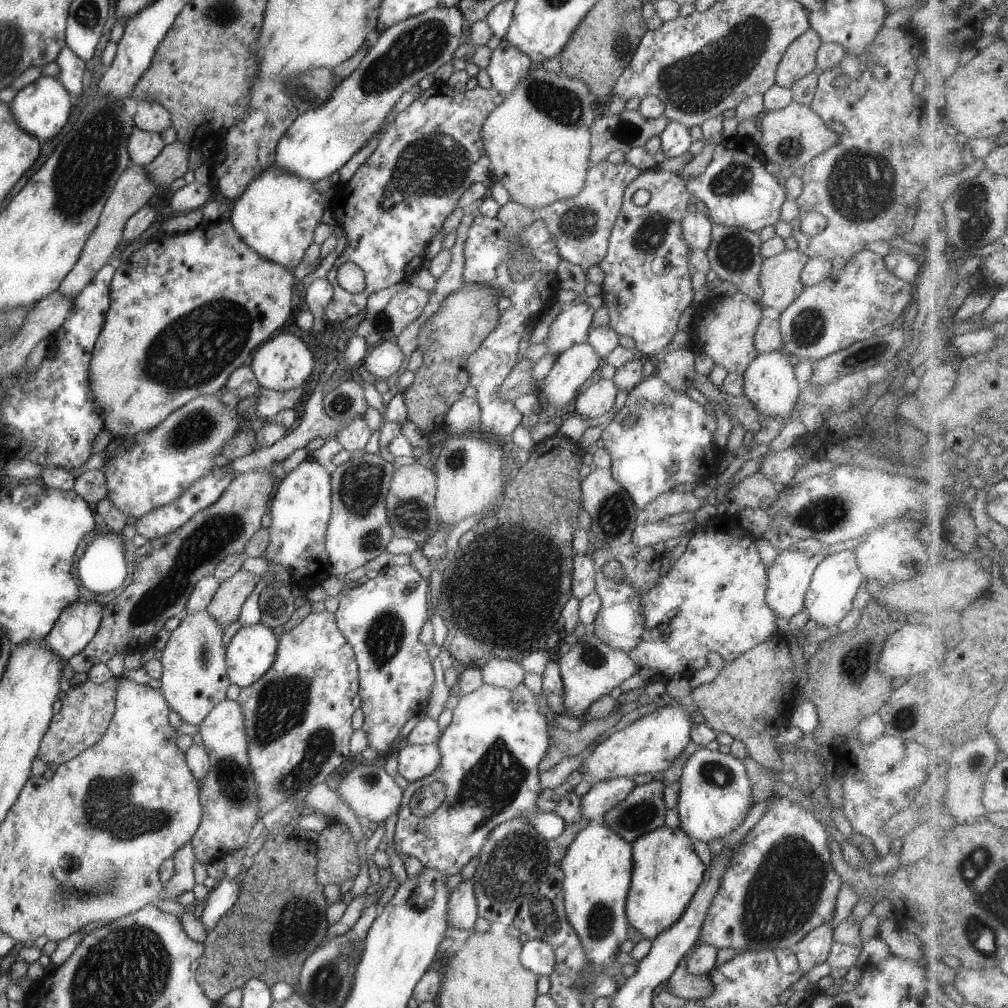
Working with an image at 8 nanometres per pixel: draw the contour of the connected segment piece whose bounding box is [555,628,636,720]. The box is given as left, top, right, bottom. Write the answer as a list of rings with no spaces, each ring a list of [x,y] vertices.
[[[589,628],[585,634],[572,639],[571,650],[555,658],[560,670],[563,687],[563,712],[572,718],[582,719],[585,710],[596,698],[608,695],[615,686],[629,678],[635,671],[635,663],[622,650],[609,648]]]

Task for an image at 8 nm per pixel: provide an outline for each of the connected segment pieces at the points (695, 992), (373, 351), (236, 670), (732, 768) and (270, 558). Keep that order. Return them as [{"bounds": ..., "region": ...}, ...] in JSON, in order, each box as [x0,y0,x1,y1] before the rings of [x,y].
[{"bounds":[663,964,711,1000],"region":[[[681,964],[678,967],[664,981],[666,992],[663,994],[675,996],[676,999],[699,1000],[699,996],[707,996],[707,992],[711,992],[711,982],[707,980],[707,975],[691,976],[687,970],[684,972]]]},{"bounds":[359,340,404,380],"region":[[[383,340],[371,347],[359,363],[363,376],[371,380],[386,379],[397,372],[404,360],[403,353],[393,340]]]},{"bounds":[225,622,278,688],"region":[[[260,622],[238,628],[225,649],[230,684],[243,688],[253,684],[275,660],[278,640]]]},{"bounds":[677,748,754,842],"region":[[[698,748],[689,755],[682,768],[677,800],[680,829],[693,842],[707,842],[730,834],[745,818],[754,805],[751,800],[751,782],[743,768],[742,760],[719,751]]]},{"bounds":[260,457,331,590],"region":[[[306,457],[276,483],[268,506],[271,514],[271,524],[267,528],[269,542],[260,557],[275,571],[287,570],[289,583],[303,590],[319,585],[331,574],[324,545],[330,515],[330,490],[330,469]]]}]

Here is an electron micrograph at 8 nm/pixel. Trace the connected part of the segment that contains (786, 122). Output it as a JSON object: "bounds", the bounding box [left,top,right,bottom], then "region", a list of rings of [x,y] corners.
{"bounds":[756,101,837,172],"region":[[[791,101],[779,110],[766,111],[756,121],[761,132],[758,147],[765,156],[766,162],[775,162],[784,172],[807,164],[819,153],[825,152],[835,141],[837,134],[808,106]]]}

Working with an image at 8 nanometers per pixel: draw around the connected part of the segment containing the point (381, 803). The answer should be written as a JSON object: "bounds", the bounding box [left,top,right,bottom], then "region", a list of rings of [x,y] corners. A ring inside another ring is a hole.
{"bounds":[336,759,402,822],"region":[[[357,759],[354,766],[338,777],[340,785],[336,789],[341,802],[363,822],[382,822],[386,818],[398,812],[402,791],[392,778],[383,770],[382,763],[375,761],[363,761]]]}

